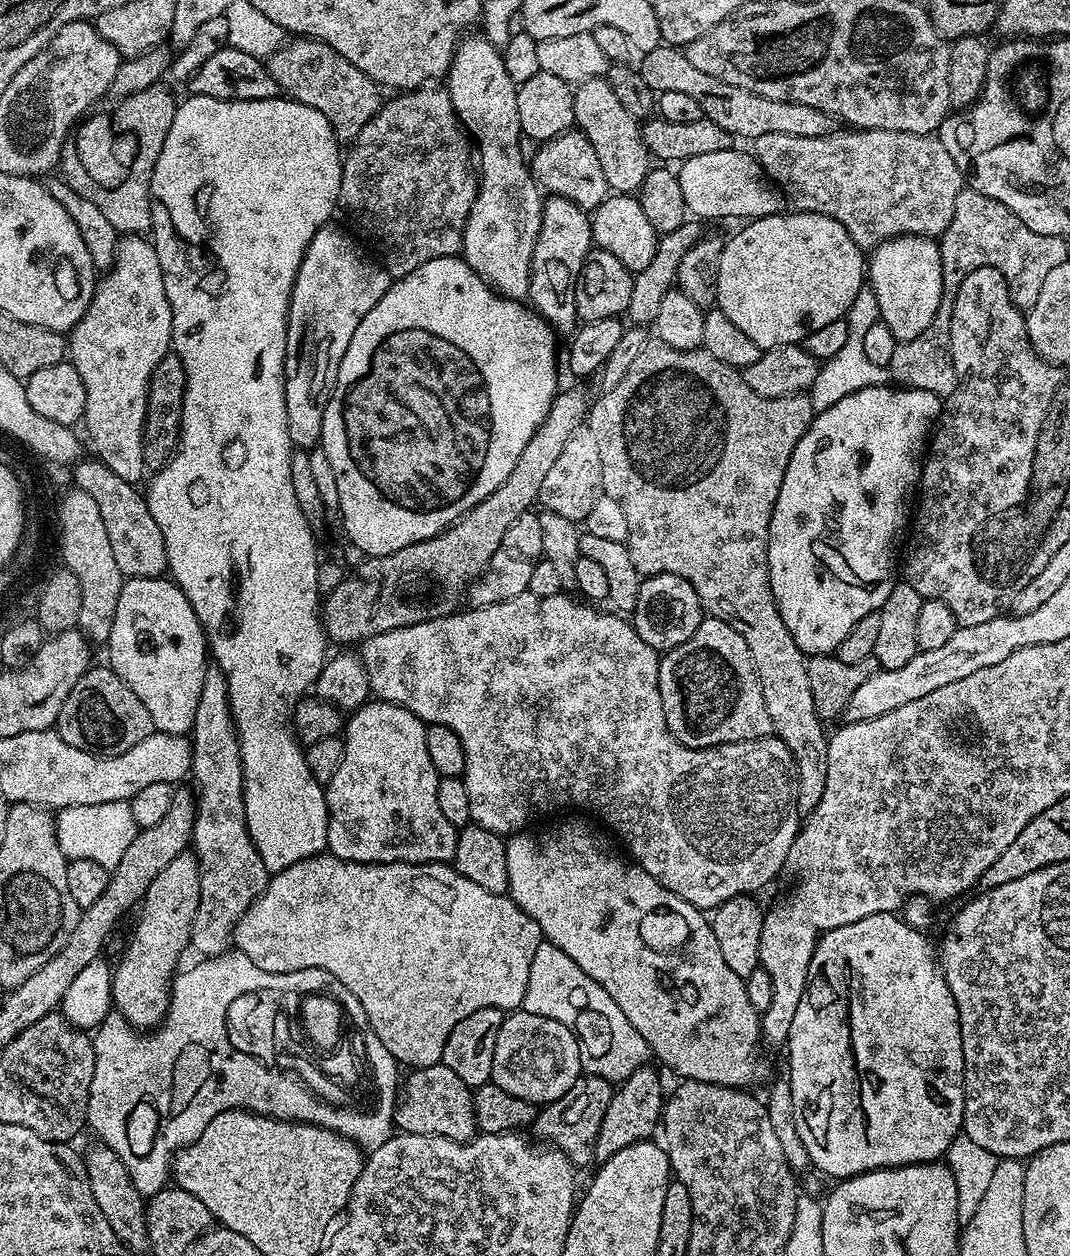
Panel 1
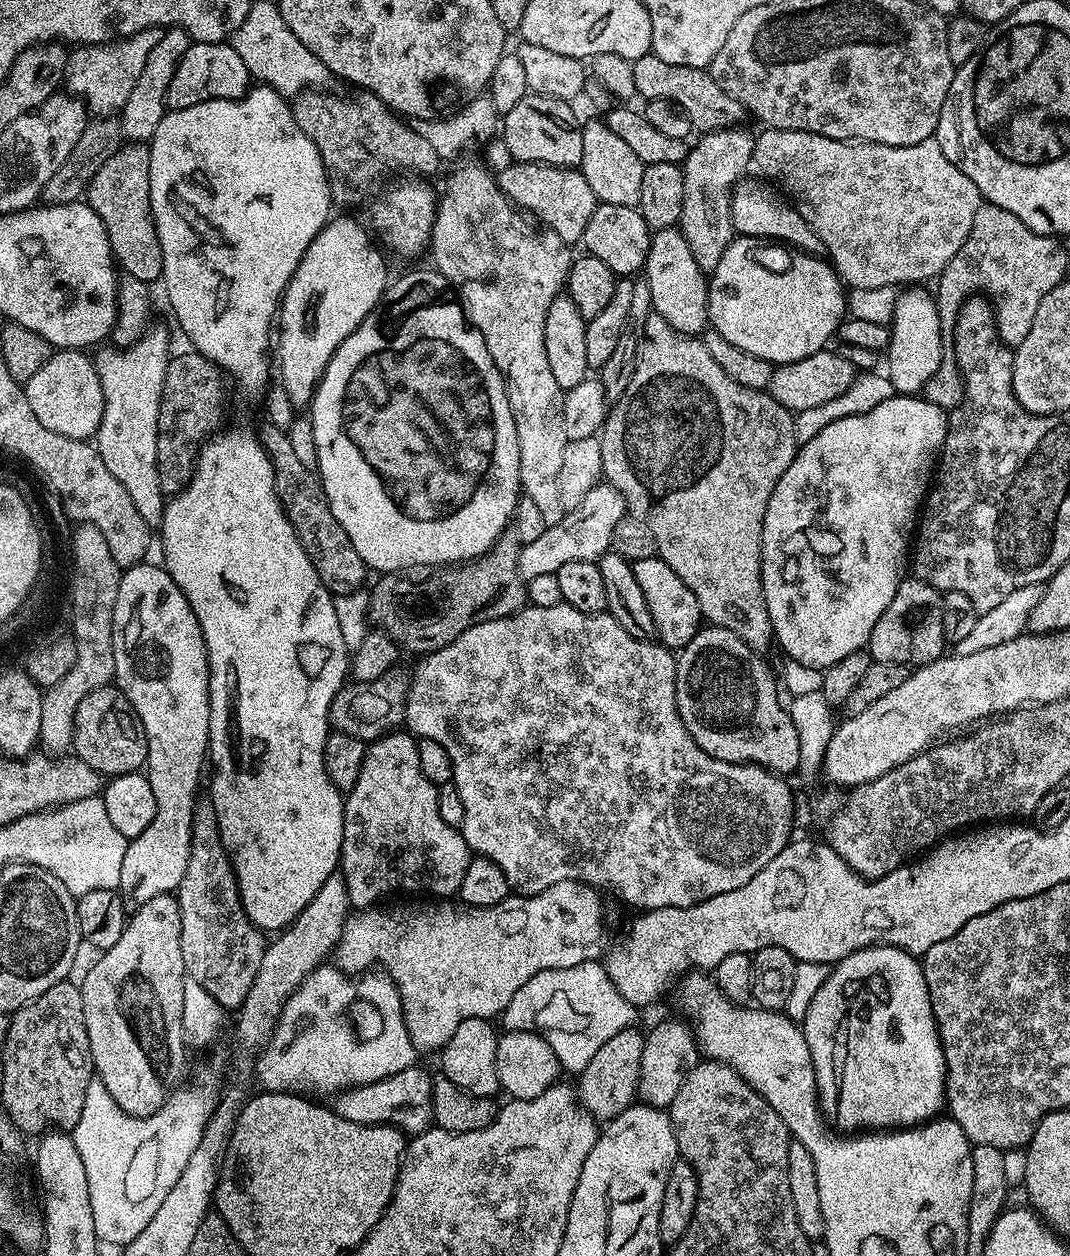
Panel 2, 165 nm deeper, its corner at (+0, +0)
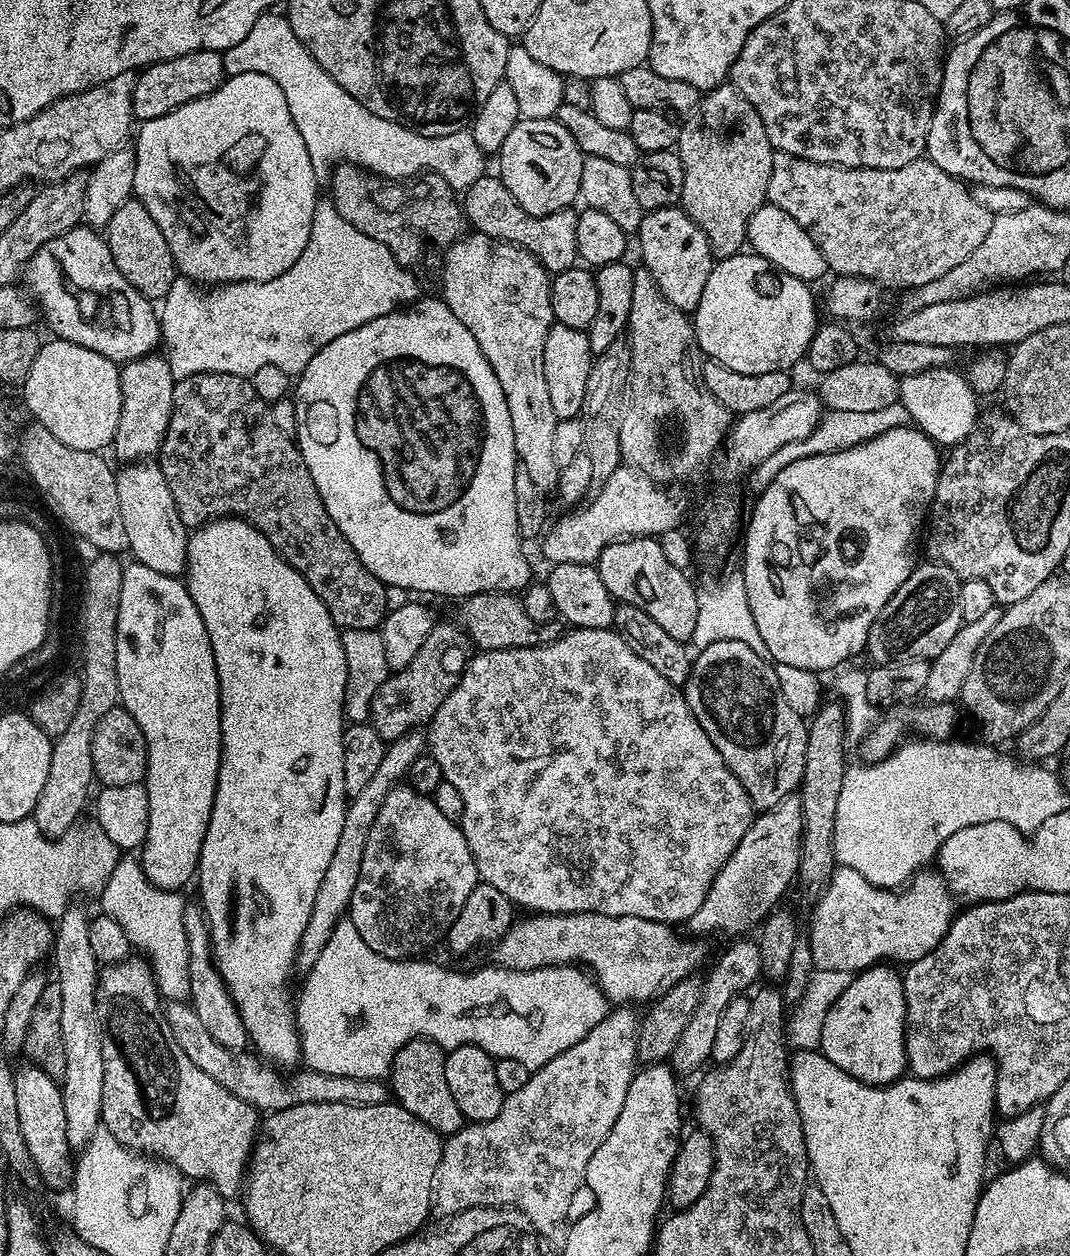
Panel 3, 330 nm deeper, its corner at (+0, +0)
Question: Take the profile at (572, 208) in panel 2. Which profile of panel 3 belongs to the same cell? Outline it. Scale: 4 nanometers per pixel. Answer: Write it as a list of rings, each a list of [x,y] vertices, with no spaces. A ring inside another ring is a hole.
[[[486,174],[478,178],[478,182],[474,182],[469,188],[463,189],[462,211],[465,221],[475,231],[495,240],[504,240],[507,244],[517,244],[519,248],[524,248],[536,256],[540,265],[549,274],[561,272],[577,263],[578,215],[572,208],[563,208],[549,216],[528,216],[520,209],[510,190],[506,190],[499,175]]]

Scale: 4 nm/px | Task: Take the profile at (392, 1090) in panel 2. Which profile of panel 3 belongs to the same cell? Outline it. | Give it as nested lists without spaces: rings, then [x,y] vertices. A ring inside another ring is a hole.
[[[169,1003],[164,1009],[164,1016],[168,1019],[168,1025],[178,1046],[182,1046],[182,1050],[186,1050],[186,1058],[190,1058],[190,1062],[194,1062],[194,1066],[206,1070],[206,1074],[210,1074],[210,1078],[214,1078],[214,1082],[221,1084],[225,1092],[233,1092],[238,1099],[254,1106],[261,1114],[281,1112],[295,1104],[338,1102],[358,1106],[378,1106],[389,1103],[390,1088],[384,1080],[346,1078],[338,1074],[311,1070],[293,1071],[291,1073],[293,1076],[287,1080],[284,1077],[287,1075],[281,1069],[261,1060],[259,1055],[248,1050],[234,1052],[216,1042],[206,1030],[206,1026],[202,1026],[191,1003]]]

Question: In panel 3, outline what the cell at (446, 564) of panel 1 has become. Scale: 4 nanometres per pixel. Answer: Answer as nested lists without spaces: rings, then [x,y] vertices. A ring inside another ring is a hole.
[[[483,592],[463,597],[459,604],[458,623],[473,645],[482,652],[549,644],[564,633],[561,621],[555,620],[544,624],[534,622],[534,618],[530,618],[530,614],[526,614],[523,599],[515,592]]]

